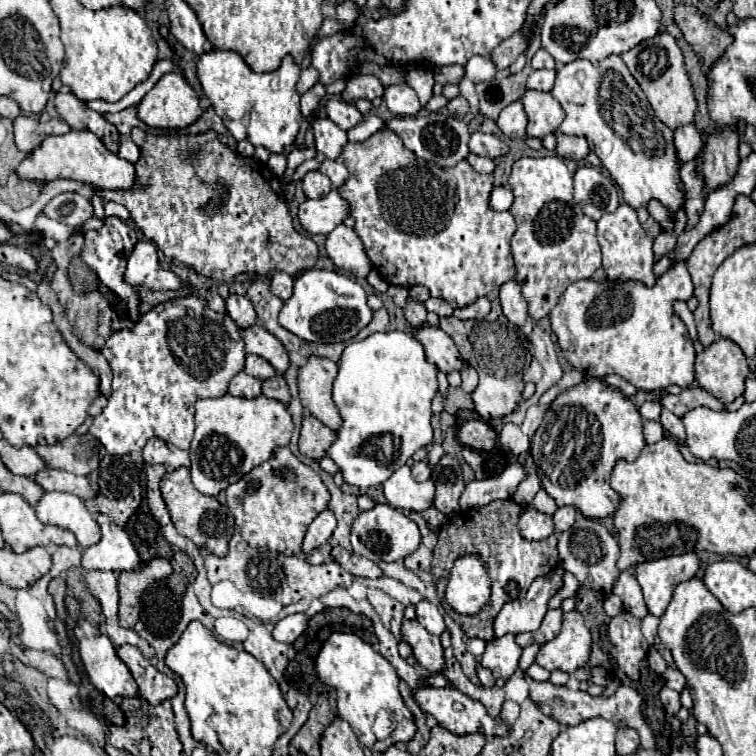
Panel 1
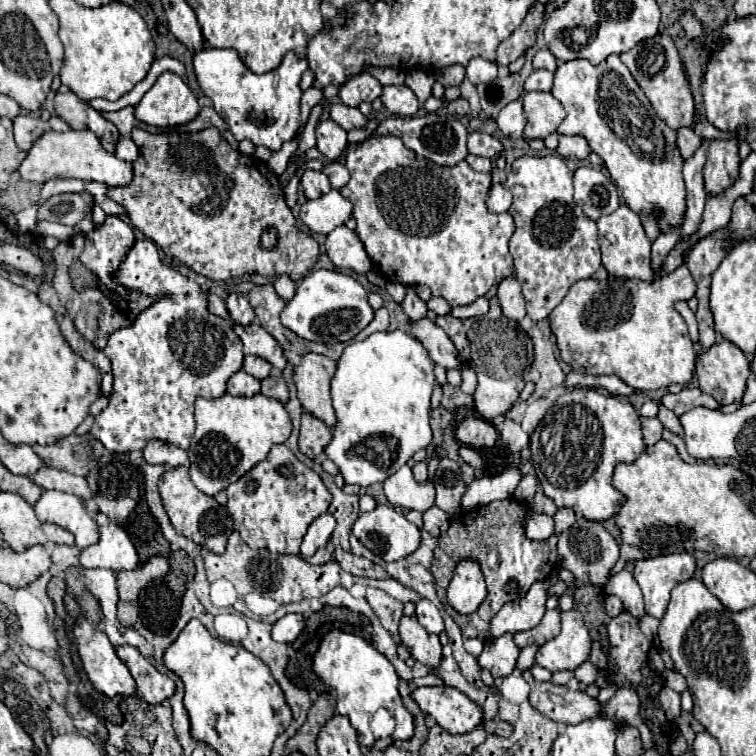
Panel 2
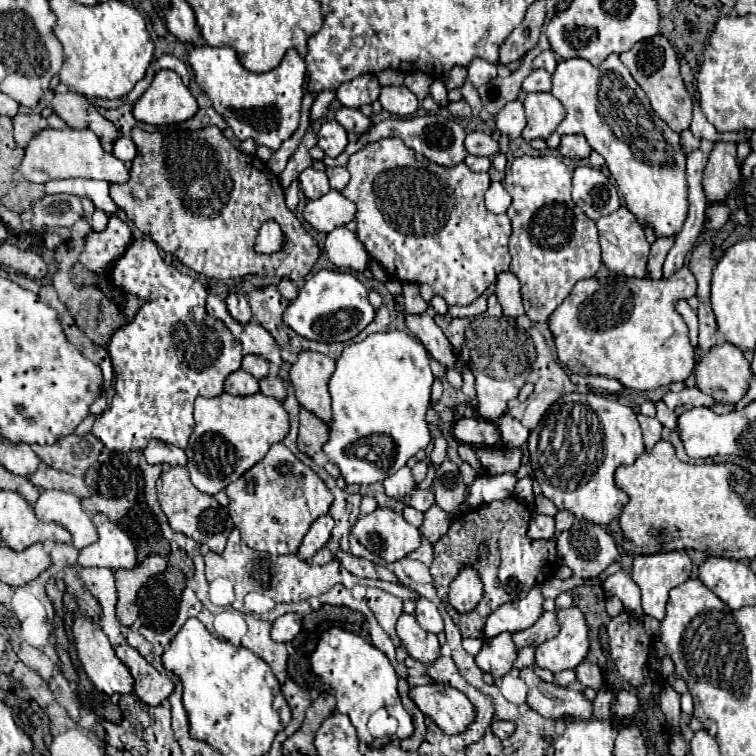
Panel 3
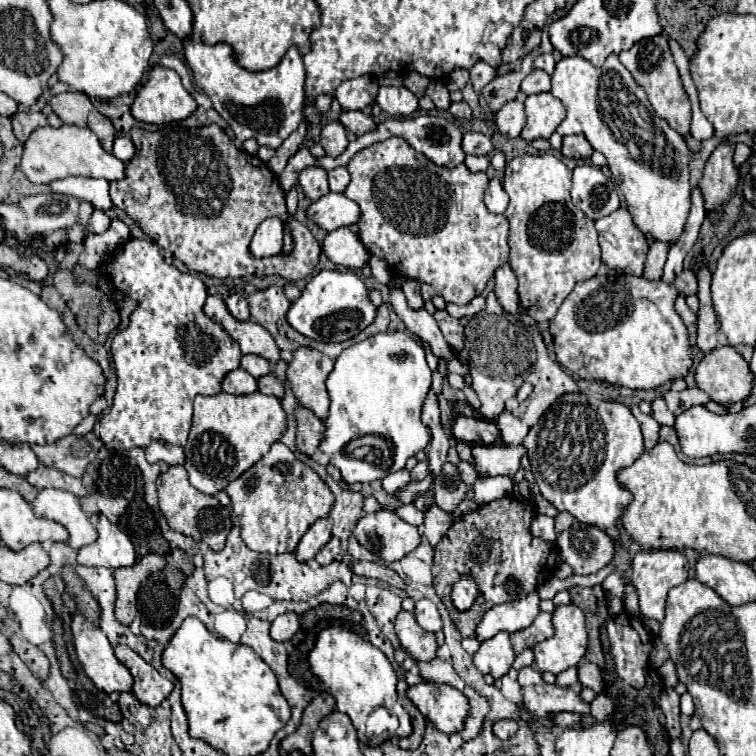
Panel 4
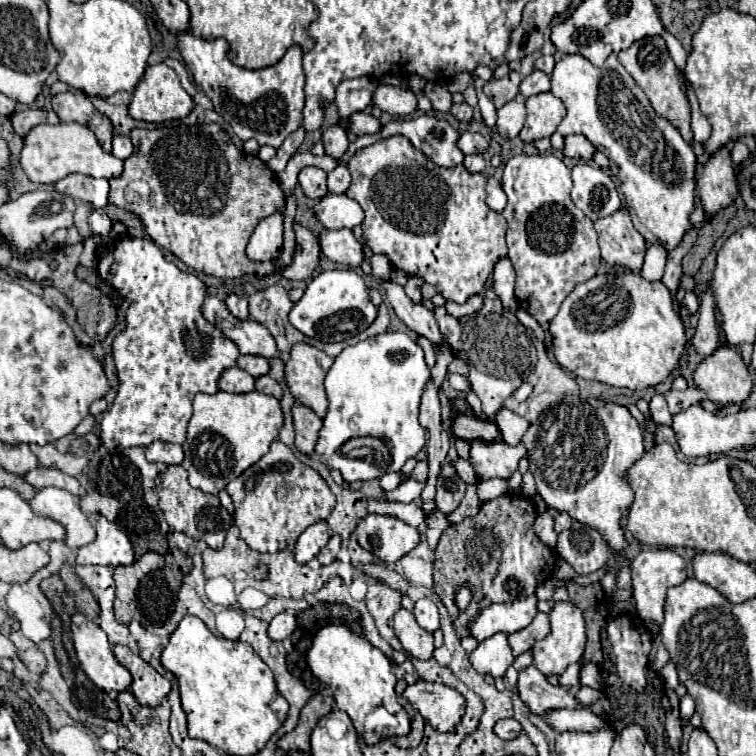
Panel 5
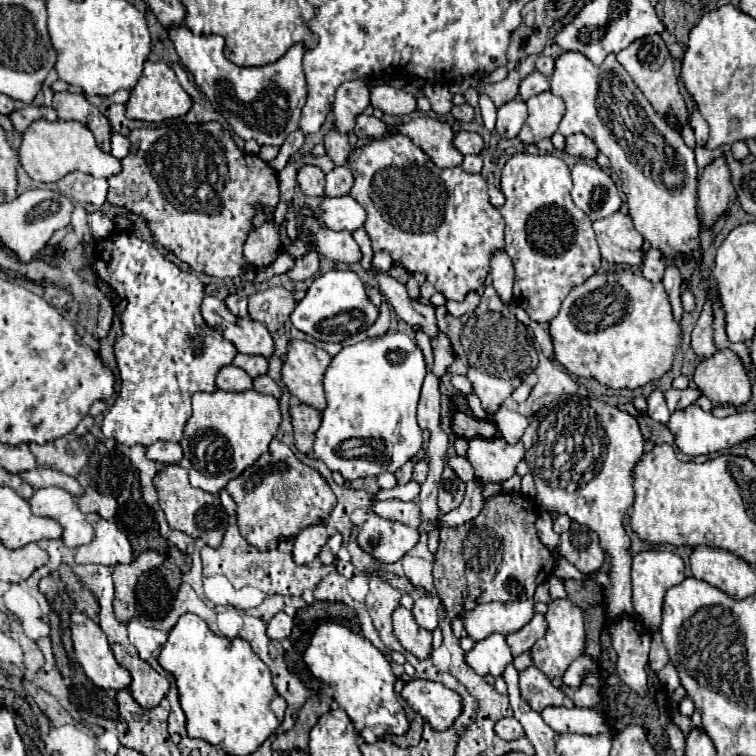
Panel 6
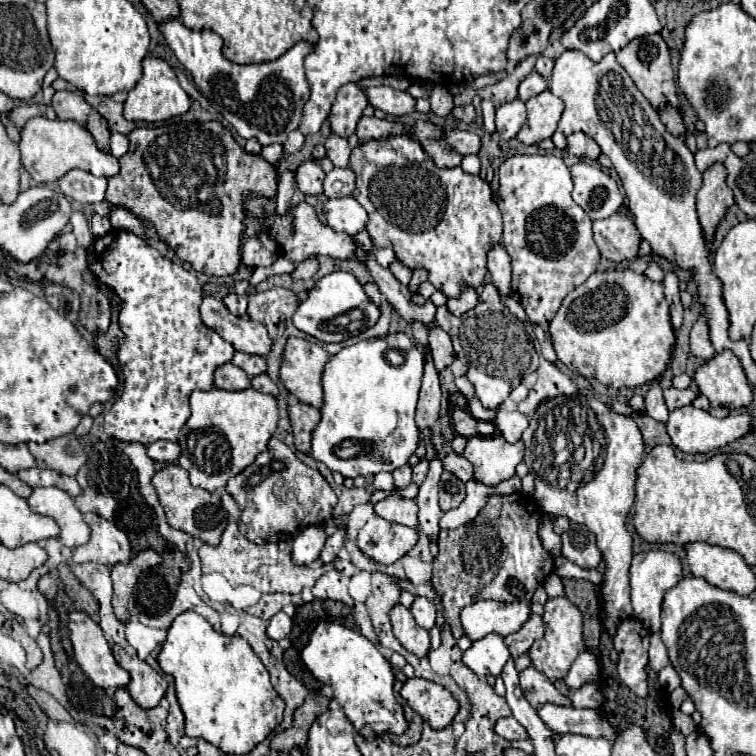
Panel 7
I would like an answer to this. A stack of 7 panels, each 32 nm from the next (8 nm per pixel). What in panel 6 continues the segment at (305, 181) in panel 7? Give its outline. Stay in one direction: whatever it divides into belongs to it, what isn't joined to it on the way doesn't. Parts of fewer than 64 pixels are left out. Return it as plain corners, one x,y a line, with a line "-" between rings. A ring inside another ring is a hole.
302,166
298,172
298,184
306,196
324,196
326,174
316,166

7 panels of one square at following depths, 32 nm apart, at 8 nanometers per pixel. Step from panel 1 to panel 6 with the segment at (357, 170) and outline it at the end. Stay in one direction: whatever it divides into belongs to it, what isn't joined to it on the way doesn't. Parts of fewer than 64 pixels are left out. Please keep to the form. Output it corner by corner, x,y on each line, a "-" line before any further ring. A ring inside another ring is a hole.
392,134
374,140
372,144
356,150
356,154
348,160
348,168
354,174
350,196
366,210
368,218
364,222
364,230
374,252
390,252
396,266
402,266
410,274
424,274
446,300
462,302
466,294
478,292
484,286
492,256
504,250
504,218
488,202
486,178
480,174
468,174
462,166
438,168
432,160
428,160
428,168
420,168
424,164
426,154
416,148
408,136

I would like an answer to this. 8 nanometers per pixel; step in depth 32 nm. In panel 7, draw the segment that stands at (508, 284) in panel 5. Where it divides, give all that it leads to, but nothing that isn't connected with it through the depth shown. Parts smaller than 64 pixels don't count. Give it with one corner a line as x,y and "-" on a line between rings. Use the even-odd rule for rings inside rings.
496,246
488,252
488,272
492,274
494,286
502,296
510,296
512,292
512,264
510,256
502,246

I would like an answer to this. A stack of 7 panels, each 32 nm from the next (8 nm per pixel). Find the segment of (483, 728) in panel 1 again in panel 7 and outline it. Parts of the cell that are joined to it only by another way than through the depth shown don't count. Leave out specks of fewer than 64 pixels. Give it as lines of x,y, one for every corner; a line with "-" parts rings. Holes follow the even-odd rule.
420,678
406,680
404,688
400,690
400,696
434,730
444,730
446,726
450,726
460,708
458,700
450,690
430,680
420,680

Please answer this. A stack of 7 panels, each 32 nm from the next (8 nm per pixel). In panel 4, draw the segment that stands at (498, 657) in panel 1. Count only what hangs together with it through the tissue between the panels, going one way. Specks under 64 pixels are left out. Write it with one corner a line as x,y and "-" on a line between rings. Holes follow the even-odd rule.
500,632
490,640
484,640
480,650
472,656
476,668
482,674
492,674
492,678
502,678
512,668
512,662
516,658
510,634

